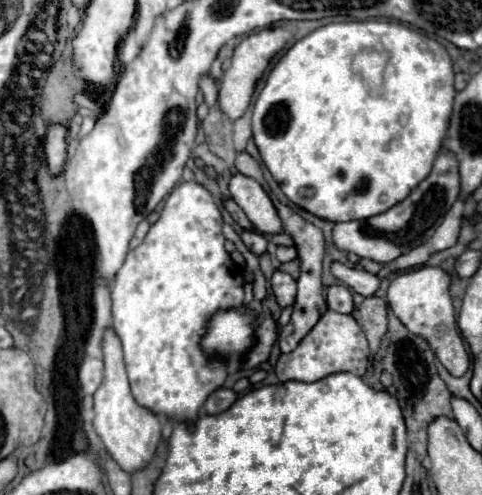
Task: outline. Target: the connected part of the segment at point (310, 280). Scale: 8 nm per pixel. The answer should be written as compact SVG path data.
M271 197L271 199L273 199L273 205L275 205L281 221L283 221L285 233L289 233L295 239L297 253L299 253L299 259L301 259L301 277L297 281L299 291L297 291L297 299L295 299L295 309L293 309L291 321L279 331L279 349L281 349L281 353L289 353L315 327L315 323L321 319L323 311L327 311L327 303L323 299L323 285L321 285L321 259L323 259L323 253L325 253L325 241L323 241L321 229L317 229L313 223L305 221L291 207L283 205L277 197Z

